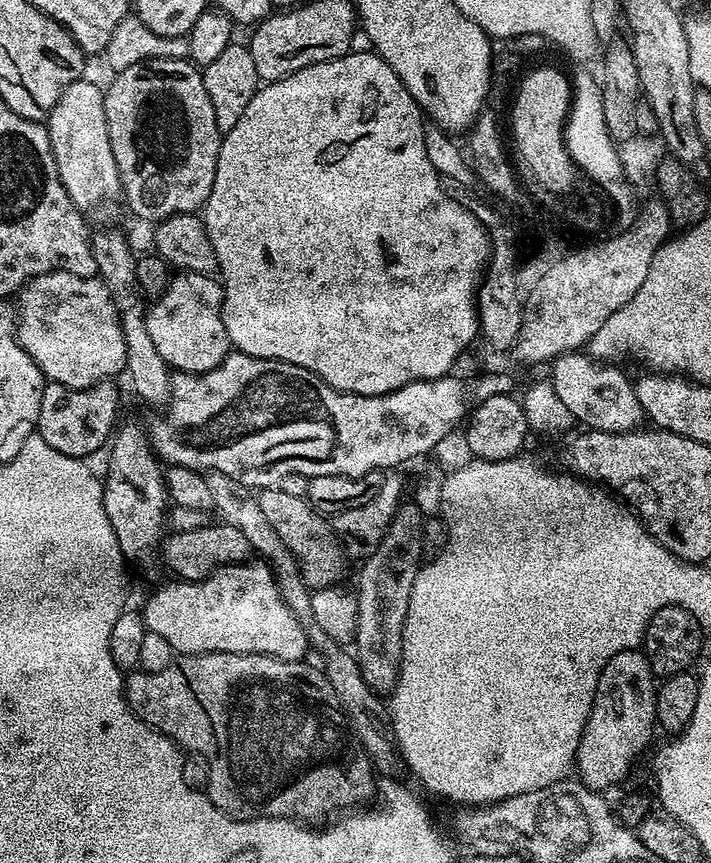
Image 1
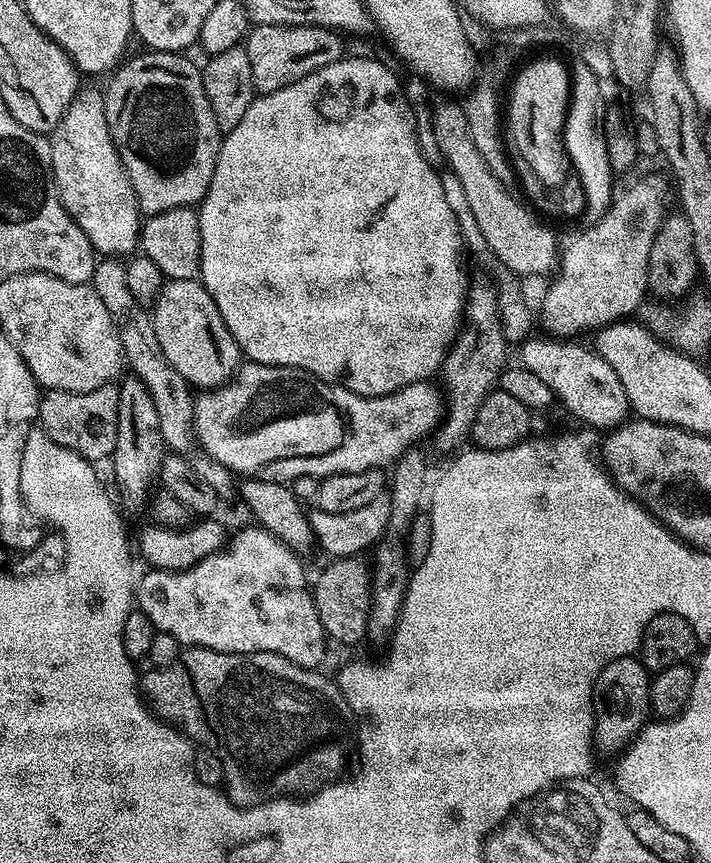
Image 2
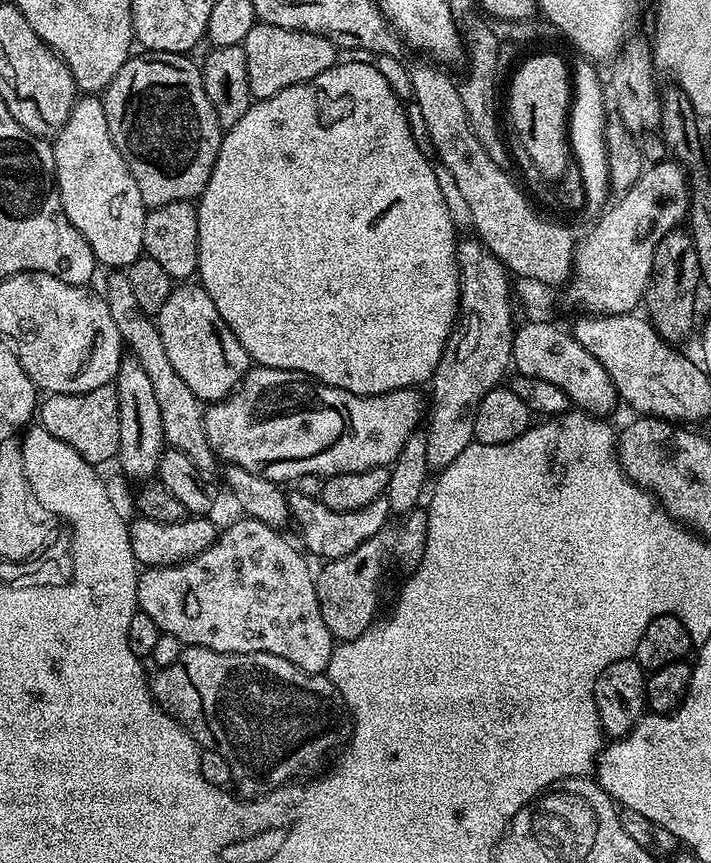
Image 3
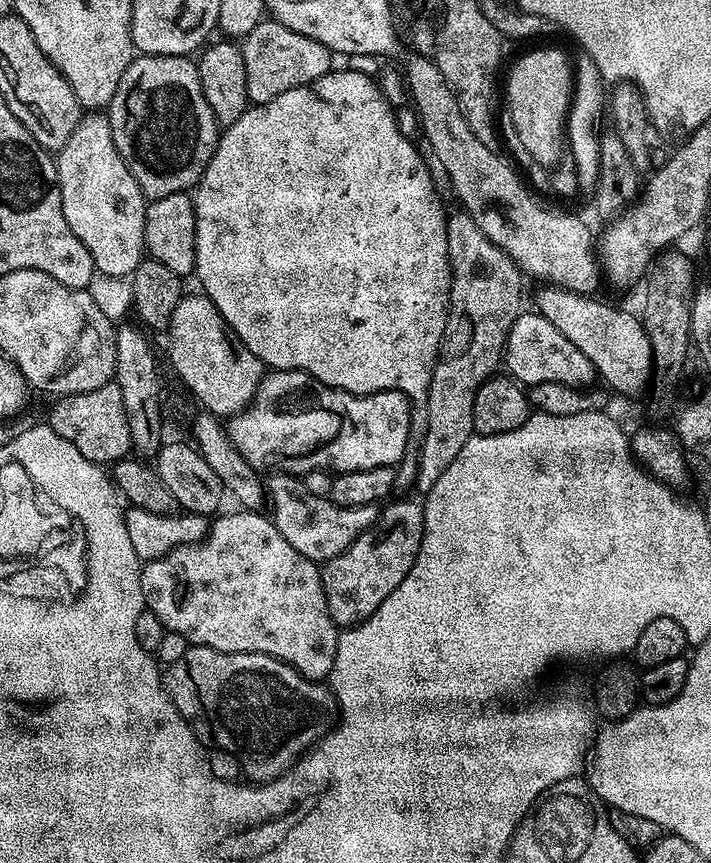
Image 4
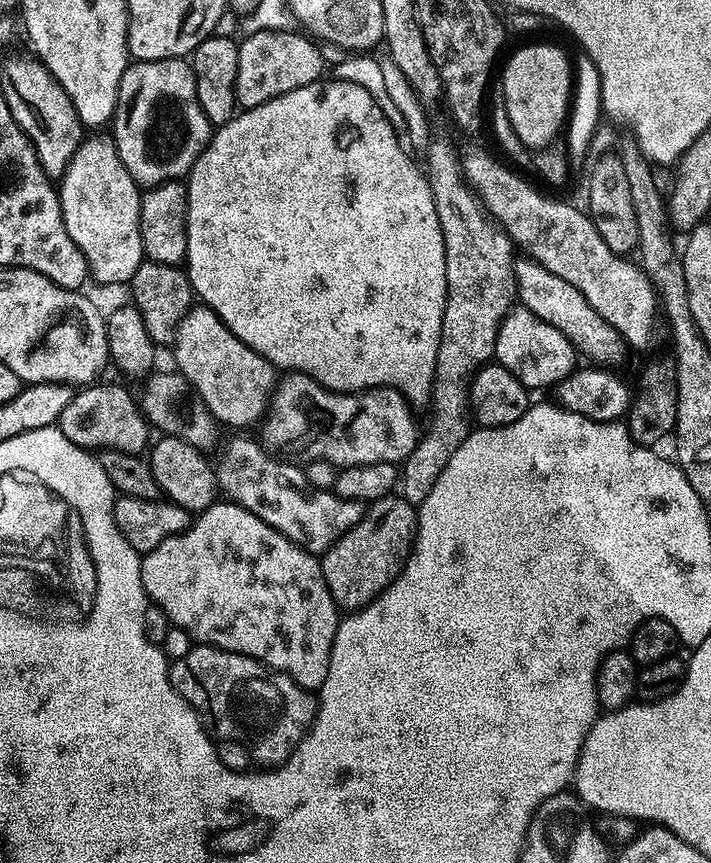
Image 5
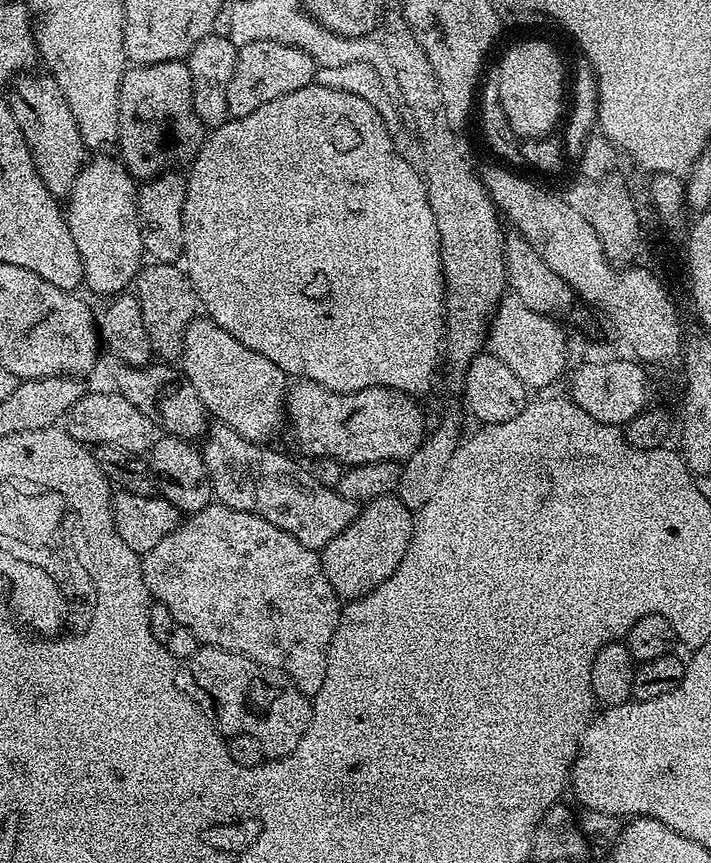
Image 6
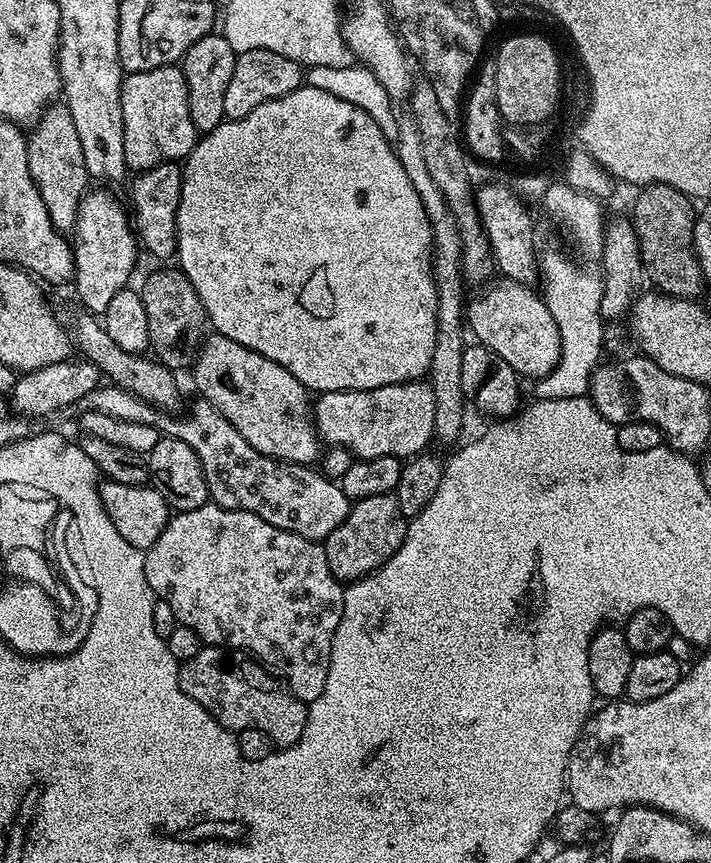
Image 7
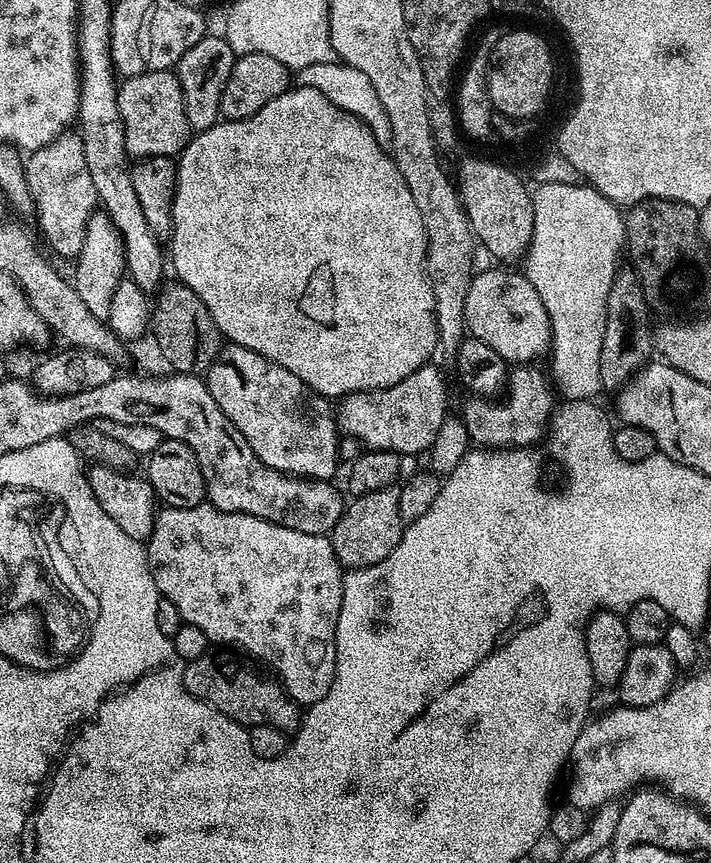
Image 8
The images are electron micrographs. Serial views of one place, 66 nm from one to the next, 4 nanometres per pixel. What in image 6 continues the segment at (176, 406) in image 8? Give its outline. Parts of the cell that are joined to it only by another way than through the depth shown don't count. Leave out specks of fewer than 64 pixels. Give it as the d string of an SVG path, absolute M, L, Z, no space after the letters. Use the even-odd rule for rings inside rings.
M213 423L202 444L213 497L228 508L274 522L278 530L286 530L302 546L322 550L354 522L357 504L339 496L335 488L314 482L307 467L299 468L290 457L268 447L272 446L261 446L257 441L242 438L230 426Z

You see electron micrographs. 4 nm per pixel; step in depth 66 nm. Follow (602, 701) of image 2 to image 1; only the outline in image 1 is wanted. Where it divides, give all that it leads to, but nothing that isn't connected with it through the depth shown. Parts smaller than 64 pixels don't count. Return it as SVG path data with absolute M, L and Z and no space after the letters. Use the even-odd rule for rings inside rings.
M643 651L614 654L598 678L592 709L576 751L575 771L581 784L603 793L628 776L636 759L648 748L656 723L656 689L654 673Z

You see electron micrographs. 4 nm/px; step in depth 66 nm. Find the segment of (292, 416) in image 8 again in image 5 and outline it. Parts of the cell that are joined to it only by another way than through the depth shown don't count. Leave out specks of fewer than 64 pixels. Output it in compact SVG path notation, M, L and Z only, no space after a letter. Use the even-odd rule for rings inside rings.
M192 306L177 325L174 337L176 364L180 375L185 376L192 389L214 414L221 425L248 428L265 415L268 401L278 383L277 369L262 358L246 342L242 342L218 318L214 309Z

